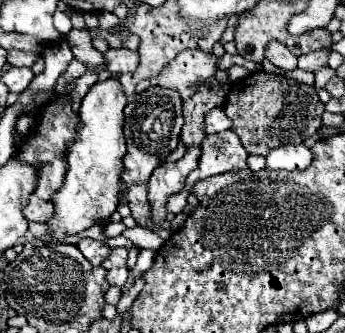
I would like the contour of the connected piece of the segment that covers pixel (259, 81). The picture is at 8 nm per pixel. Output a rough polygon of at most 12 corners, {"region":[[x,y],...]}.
{"region":[[255,72],[225,112],[249,154],[321,128],[313,86]]}

